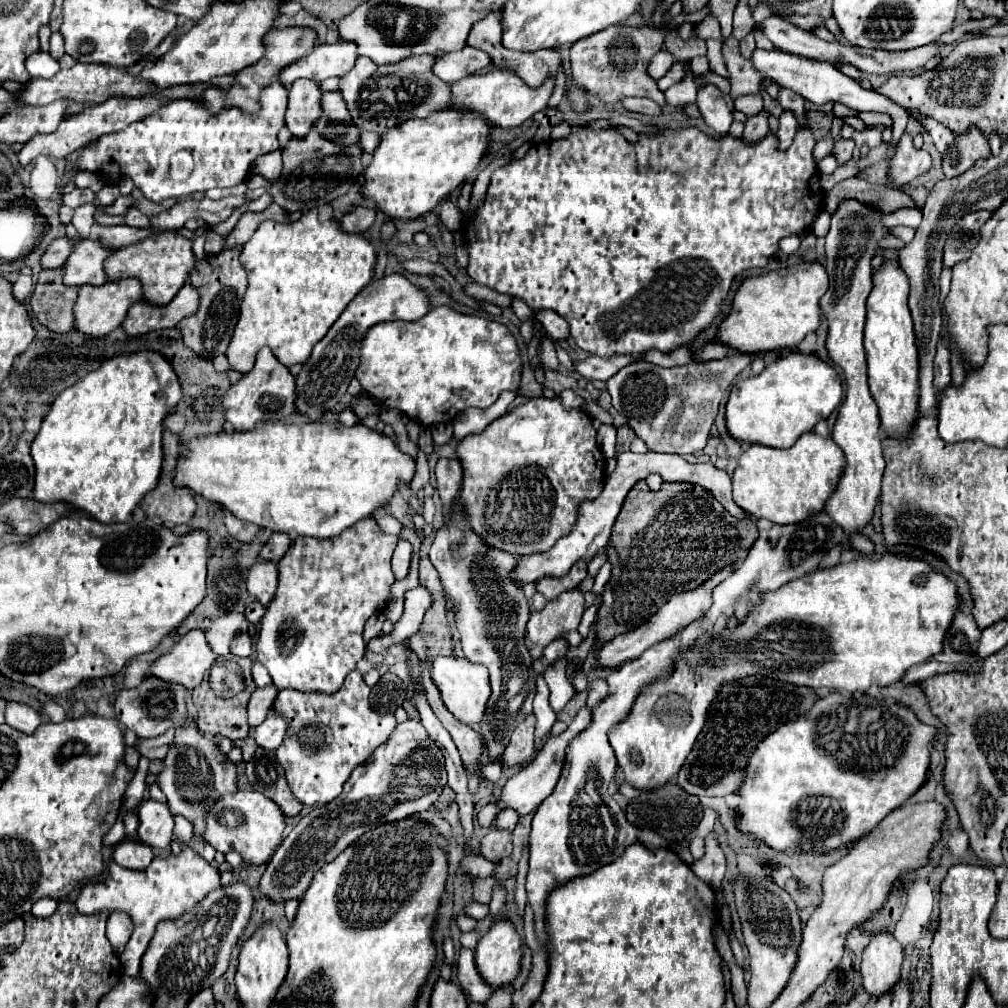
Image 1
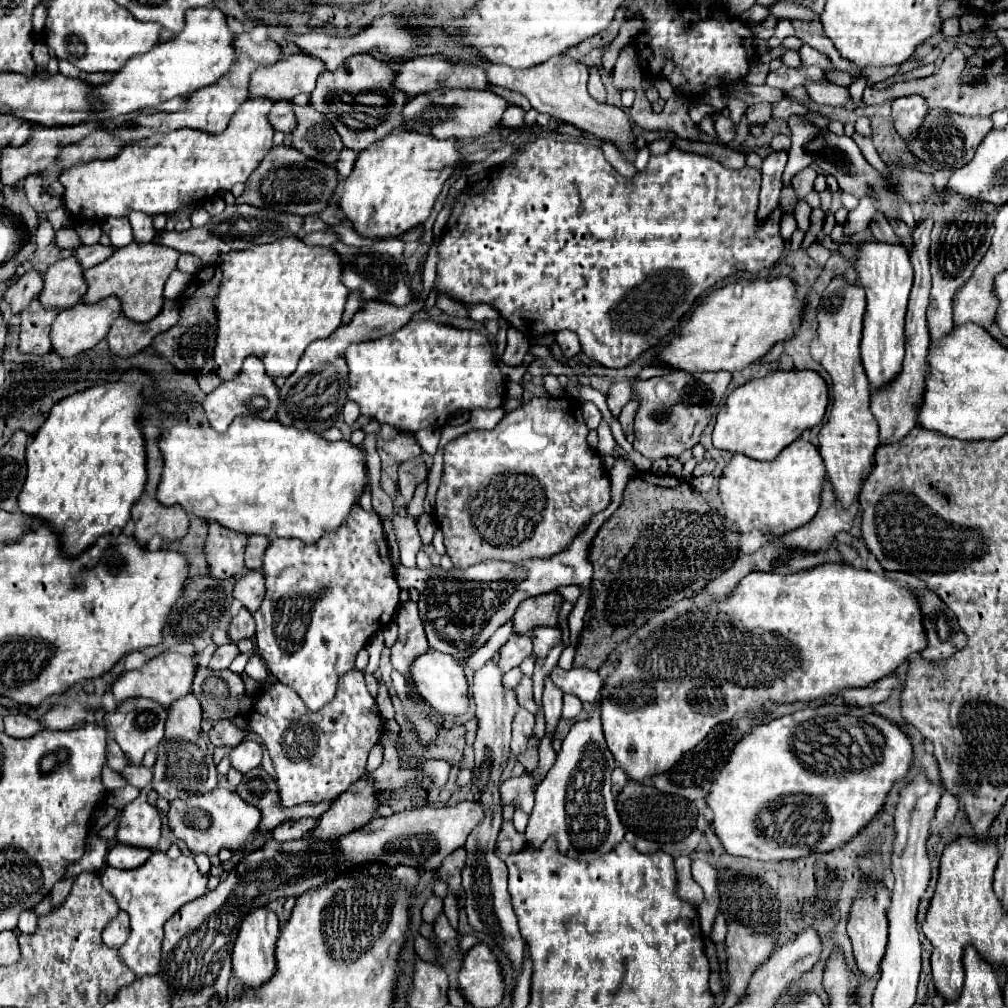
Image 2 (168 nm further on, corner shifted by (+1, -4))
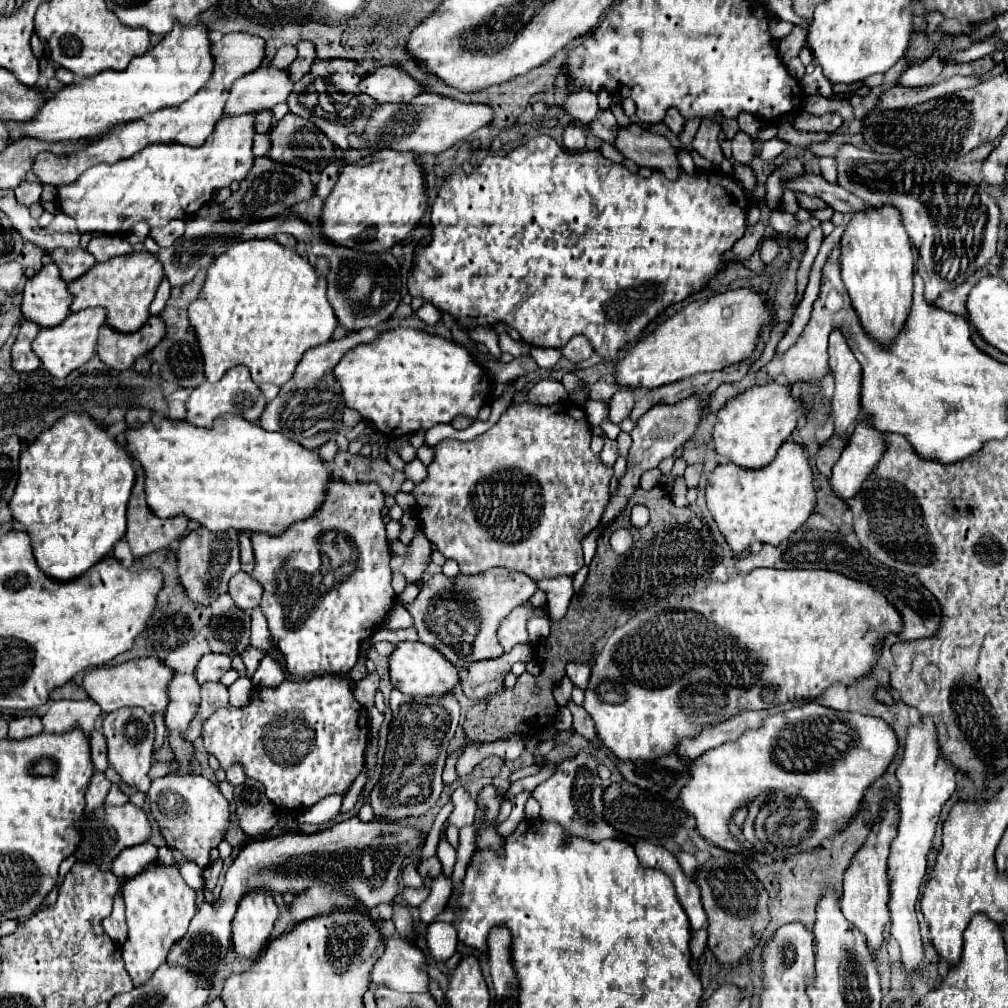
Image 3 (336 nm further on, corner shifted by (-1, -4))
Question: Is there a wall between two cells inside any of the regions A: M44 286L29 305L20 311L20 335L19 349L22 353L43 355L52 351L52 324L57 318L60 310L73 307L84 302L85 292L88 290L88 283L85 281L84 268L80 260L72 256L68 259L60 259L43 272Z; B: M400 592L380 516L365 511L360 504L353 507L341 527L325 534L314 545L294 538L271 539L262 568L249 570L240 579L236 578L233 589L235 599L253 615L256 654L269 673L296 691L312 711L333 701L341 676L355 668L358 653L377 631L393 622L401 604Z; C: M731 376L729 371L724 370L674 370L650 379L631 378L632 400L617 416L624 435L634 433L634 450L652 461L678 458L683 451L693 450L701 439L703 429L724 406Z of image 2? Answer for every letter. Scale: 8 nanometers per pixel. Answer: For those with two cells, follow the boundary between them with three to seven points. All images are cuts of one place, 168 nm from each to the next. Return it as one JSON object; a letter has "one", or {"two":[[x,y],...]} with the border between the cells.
{"A":{"two":[[38,296],[45,306],[57,306],[60,309]]},"B":{"two":[[262,568],[265,580],[265,594],[260,604],[252,613]]},"C":{"two":[[631,400],[637,403],[633,418],[634,432]]}}

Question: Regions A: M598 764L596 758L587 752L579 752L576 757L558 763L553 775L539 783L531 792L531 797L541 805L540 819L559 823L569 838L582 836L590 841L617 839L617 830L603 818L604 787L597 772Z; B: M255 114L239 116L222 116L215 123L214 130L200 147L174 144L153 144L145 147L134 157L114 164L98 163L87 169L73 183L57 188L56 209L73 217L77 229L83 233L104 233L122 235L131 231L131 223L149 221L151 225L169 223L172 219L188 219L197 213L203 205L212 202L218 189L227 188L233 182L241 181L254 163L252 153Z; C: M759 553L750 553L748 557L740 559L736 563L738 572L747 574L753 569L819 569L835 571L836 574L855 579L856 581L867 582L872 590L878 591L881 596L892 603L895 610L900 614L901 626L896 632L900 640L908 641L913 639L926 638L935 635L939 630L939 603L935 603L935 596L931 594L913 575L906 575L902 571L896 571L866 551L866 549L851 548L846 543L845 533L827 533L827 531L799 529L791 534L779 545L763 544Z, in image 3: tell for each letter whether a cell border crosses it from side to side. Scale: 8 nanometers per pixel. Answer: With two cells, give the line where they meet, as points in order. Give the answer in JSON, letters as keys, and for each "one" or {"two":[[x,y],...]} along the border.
{"A":"one","B":"one","C":"one"}

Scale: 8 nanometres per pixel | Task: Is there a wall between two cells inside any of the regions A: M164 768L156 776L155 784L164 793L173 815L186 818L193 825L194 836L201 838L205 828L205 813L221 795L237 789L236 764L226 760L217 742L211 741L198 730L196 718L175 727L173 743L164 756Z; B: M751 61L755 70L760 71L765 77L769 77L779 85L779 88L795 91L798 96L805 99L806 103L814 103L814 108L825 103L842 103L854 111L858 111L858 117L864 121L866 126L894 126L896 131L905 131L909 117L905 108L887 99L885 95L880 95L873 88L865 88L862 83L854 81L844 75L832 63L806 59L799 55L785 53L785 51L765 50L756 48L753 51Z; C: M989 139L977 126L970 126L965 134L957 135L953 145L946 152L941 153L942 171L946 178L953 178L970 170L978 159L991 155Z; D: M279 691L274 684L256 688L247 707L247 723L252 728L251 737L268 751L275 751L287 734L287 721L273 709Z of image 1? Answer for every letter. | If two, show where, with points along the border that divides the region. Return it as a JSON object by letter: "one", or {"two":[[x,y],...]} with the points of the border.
{"A":"one","B":{"two":[[858,112],[860,110],[883,111],[892,120],[893,125]]},"C":"one","D":{"two":[[272,708],[266,713],[265,718],[252,729]]}}

